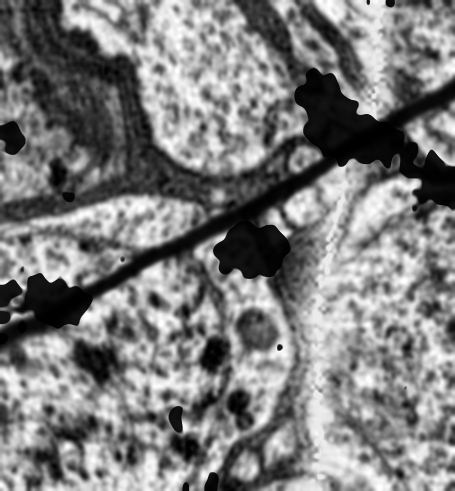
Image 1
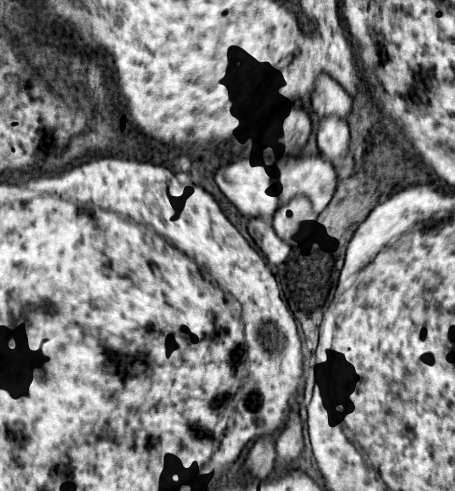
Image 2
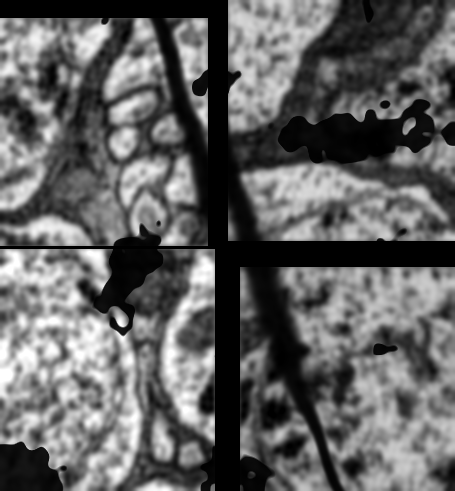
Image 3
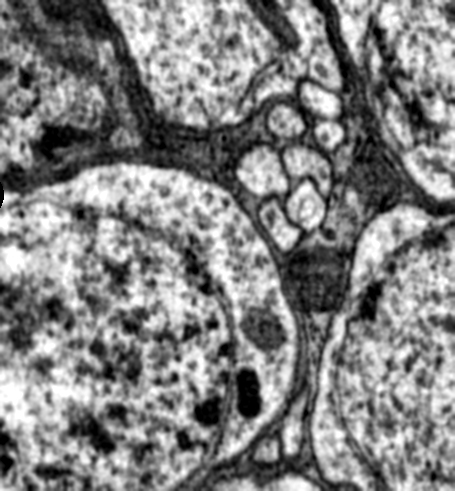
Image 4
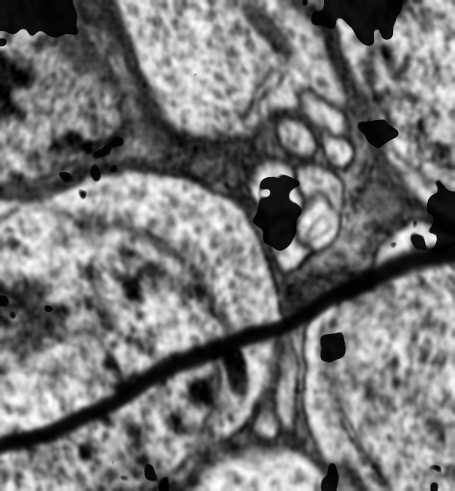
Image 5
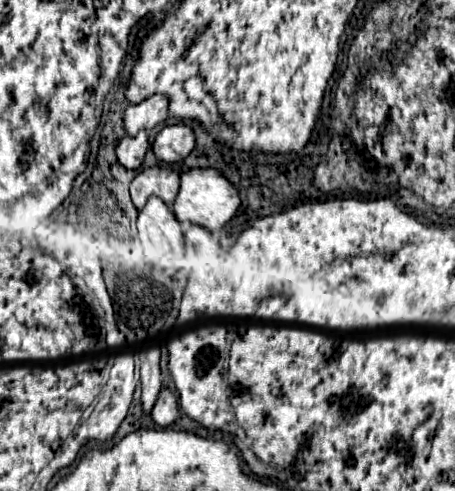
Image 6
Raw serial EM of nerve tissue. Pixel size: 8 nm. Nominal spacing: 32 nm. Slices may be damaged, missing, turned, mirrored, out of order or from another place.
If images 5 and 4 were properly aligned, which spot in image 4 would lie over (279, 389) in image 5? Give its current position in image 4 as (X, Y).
(289, 411)

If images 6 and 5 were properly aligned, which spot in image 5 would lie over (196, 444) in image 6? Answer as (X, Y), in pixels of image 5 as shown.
(236, 455)

